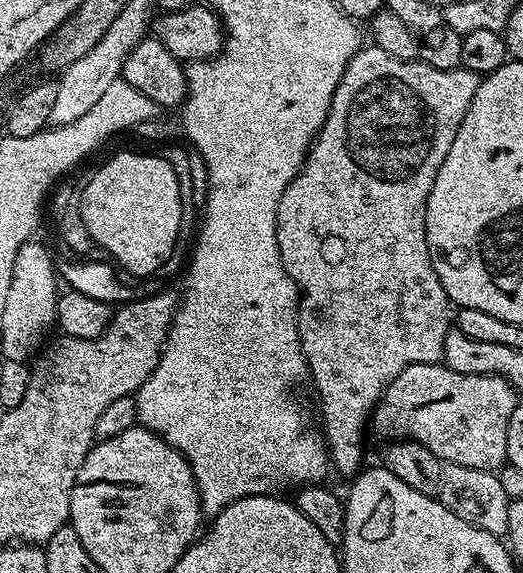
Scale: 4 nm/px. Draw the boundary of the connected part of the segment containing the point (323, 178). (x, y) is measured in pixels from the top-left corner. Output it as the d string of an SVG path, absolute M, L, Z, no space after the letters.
M373 46L359 47L336 86L330 109L326 111L326 120L314 137L310 151L306 153L306 162L302 166L302 171L284 190L278 203L276 242L284 270L294 279L294 285L300 293L298 337L302 343L302 353L312 380L314 376L314 388L318 391L318 400L322 403L322 424L326 427L324 443L328 449L328 460L333 467L334 464L338 467L340 475L347 478L353 477L363 467L362 443L366 440L366 424L368 428L374 405L382 397L387 386L408 366L437 364L441 361L444 338L452 327L452 305L430 261L430 251L426 241L426 203L428 194L436 182L436 174L444 158L448 158L448 150L460 130L460 122L464 122L464 114L476 94L479 83L479 73L461 66L452 70L436 70L436 66L428 66L422 63L421 59L401 60L392 58L392 54L384 54L384 50Z

